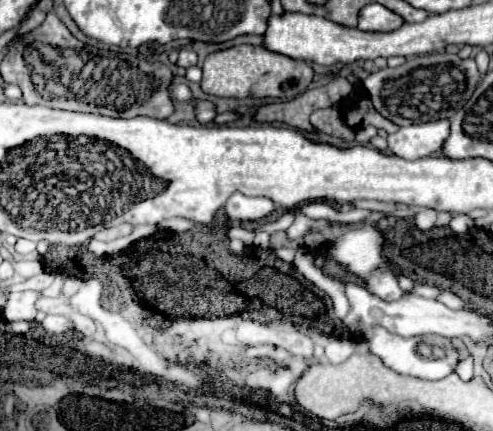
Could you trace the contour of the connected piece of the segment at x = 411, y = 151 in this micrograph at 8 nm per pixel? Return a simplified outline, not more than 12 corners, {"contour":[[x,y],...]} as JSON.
{"contour":[[450,122],[404,126],[388,134],[392,154],[418,160],[440,152]]}

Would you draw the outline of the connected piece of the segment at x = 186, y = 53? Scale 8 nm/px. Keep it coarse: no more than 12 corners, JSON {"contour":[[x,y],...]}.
{"contour":[[180,50],[176,66],[196,66],[198,56],[192,50]]}

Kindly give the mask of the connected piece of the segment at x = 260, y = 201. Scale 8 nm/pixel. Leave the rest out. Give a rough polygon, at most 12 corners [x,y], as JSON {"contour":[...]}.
{"contour":[[234,192],[226,202],[230,220],[256,222],[270,216],[270,198]]}

